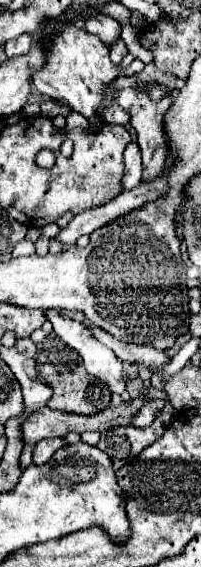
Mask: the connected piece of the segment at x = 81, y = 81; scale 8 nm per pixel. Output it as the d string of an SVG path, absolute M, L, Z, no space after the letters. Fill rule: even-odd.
M68 25L68 29L64 29L64 33L56 37L56 41L52 41L48 67L34 73L32 81L42 95L66 103L72 111L84 115L88 119L88 133L96 133L106 125L106 121L102 121L100 117L100 109L106 99L106 87L116 77L139 74L144 67L144 63L139 59L135 59L126 68L116 67L110 61L110 49L100 41L100 37L84 31L78 25Z

